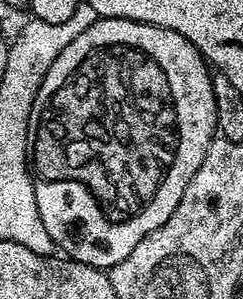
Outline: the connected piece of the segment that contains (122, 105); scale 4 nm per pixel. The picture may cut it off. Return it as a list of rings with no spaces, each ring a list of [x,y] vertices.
[[[99,17],[92,26],[84,29],[84,33],[80,33],[80,37],[76,37],[76,41],[72,41],[72,45],[60,53],[60,57],[56,57],[56,61],[52,61],[52,69],[48,69],[28,117],[26,146],[28,166],[34,180],[36,209],[40,209],[40,221],[44,221],[44,229],[48,229],[48,237],[52,237],[55,248],[77,263],[99,269],[109,269],[124,261],[124,257],[128,257],[128,253],[140,245],[144,236],[152,233],[152,229],[160,229],[160,225],[164,225],[164,221],[176,213],[176,205],[180,205],[180,197],[184,197],[188,181],[196,177],[196,169],[200,169],[210,142],[215,138],[216,97],[212,93],[212,71],[193,43],[172,29],[151,23]]]

